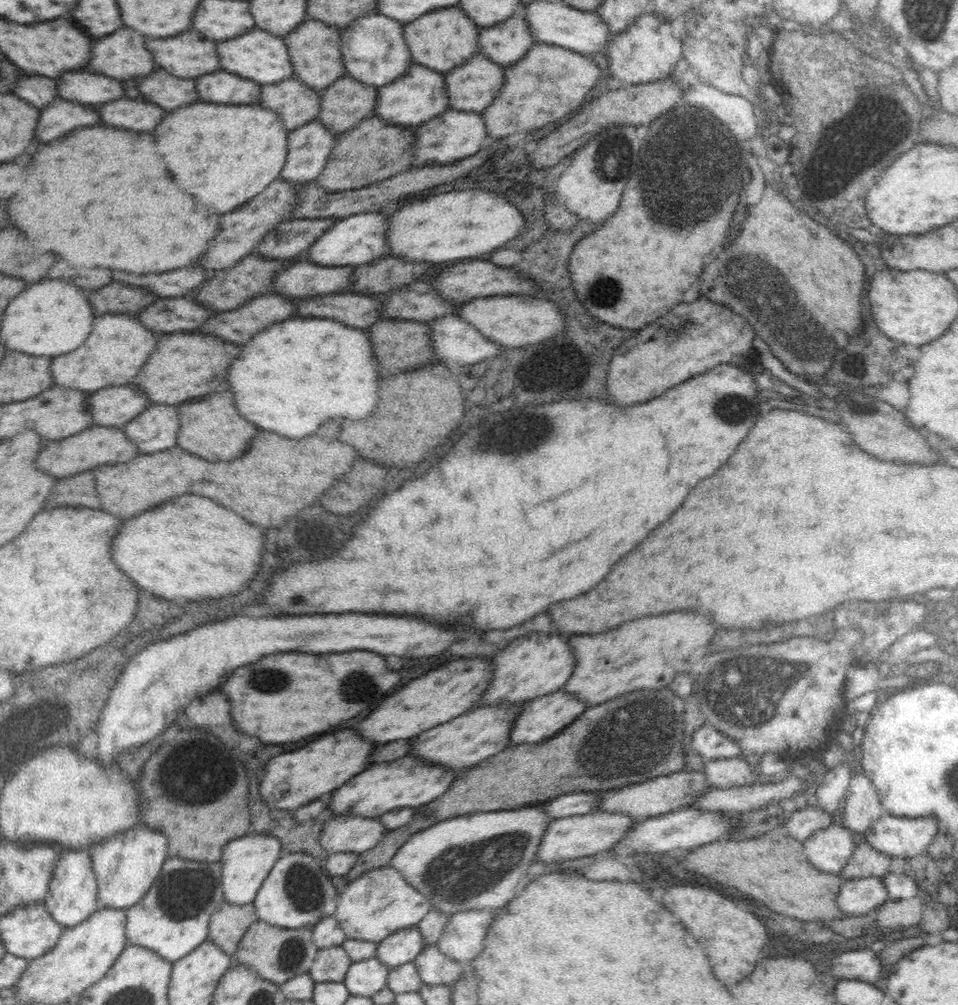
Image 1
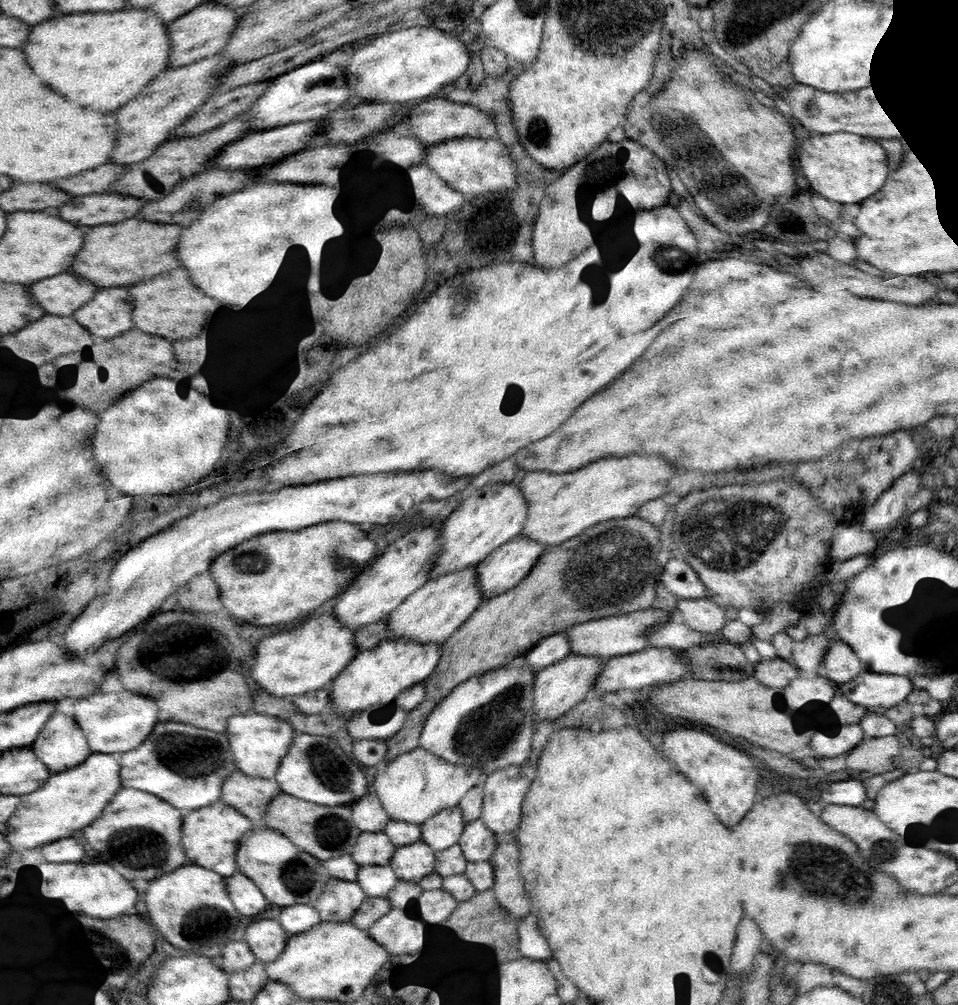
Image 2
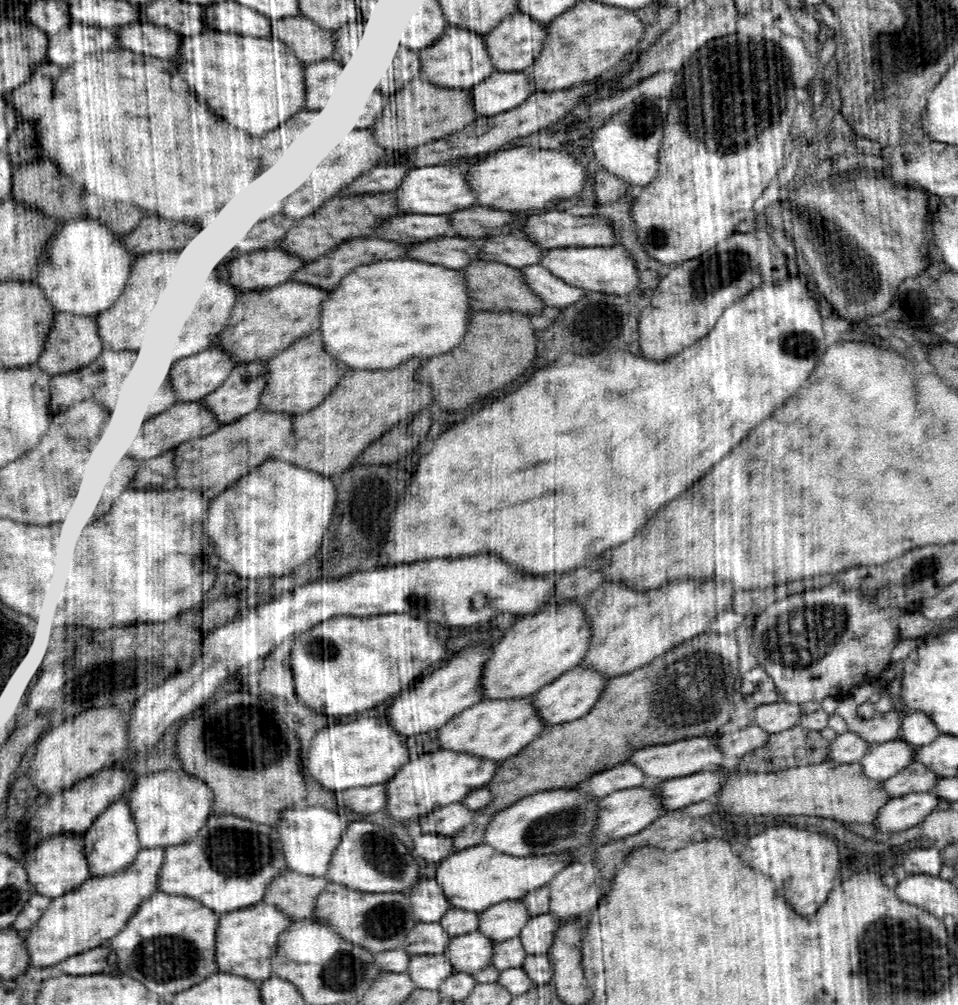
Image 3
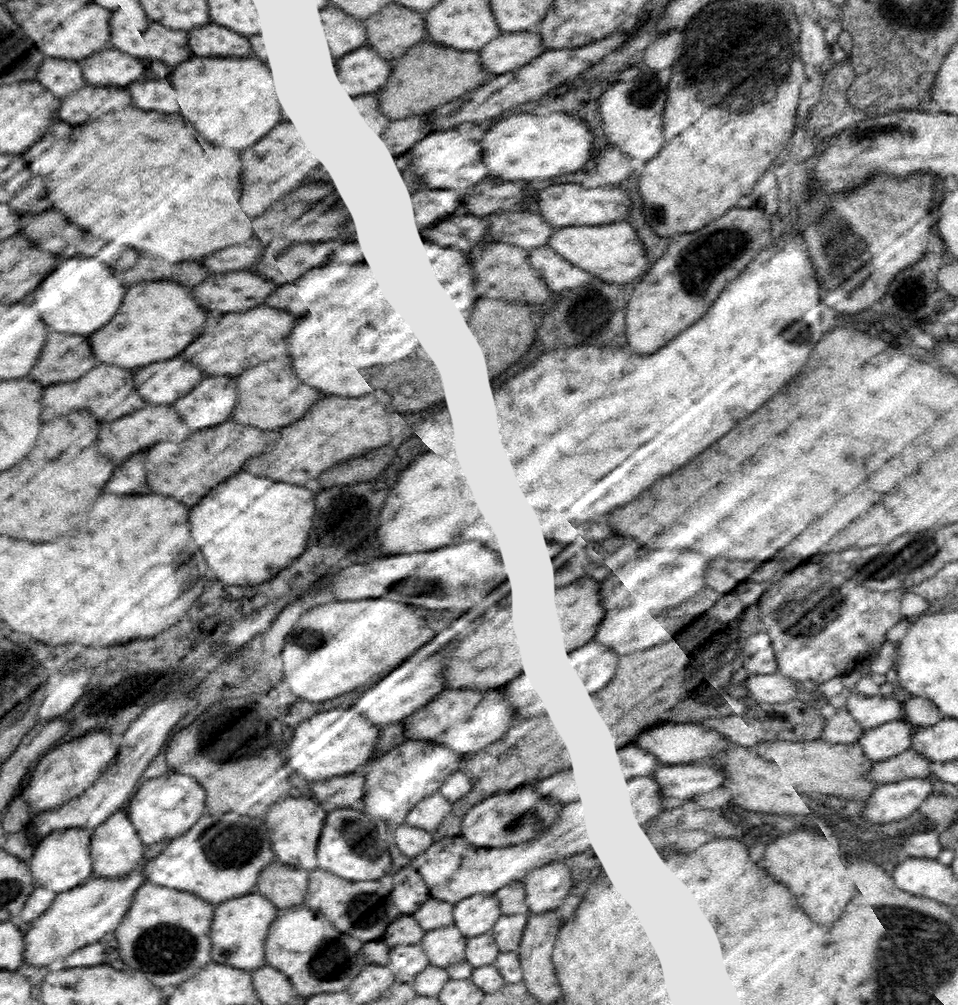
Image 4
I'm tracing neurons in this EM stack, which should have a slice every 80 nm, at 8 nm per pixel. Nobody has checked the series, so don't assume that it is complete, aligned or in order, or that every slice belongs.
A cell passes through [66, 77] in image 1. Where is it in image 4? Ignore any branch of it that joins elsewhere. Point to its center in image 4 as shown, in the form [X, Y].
[111, 68]

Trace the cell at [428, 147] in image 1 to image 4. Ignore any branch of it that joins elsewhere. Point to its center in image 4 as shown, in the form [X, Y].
[509, 52]

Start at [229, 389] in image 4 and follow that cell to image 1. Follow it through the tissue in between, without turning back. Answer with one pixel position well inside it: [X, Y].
[156, 431]

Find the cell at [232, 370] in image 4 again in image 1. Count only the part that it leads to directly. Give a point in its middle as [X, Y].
[184, 368]

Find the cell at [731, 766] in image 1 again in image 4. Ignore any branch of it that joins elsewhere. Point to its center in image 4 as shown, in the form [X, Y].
[775, 688]

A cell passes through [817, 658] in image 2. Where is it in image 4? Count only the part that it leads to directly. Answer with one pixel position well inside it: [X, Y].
[870, 712]

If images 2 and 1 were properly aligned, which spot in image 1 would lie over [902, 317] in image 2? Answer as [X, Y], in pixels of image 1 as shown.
[919, 487]

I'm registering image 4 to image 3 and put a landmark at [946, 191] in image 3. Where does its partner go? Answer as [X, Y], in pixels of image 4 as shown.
[947, 167]

